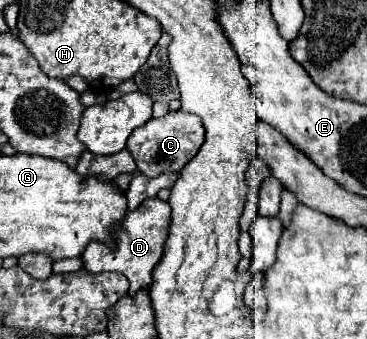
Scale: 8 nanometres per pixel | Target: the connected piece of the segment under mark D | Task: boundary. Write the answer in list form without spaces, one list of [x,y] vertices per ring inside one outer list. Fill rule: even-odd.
[[[153,197],[145,199],[137,209],[129,211],[123,223],[117,227],[117,249],[109,249],[99,241],[91,243],[83,253],[83,269],[87,273],[101,273],[101,271],[117,271],[129,279],[129,295],[135,295],[139,289],[147,289],[153,281],[153,269],[163,257],[163,245],[169,235],[169,221],[171,221],[171,207]]]

